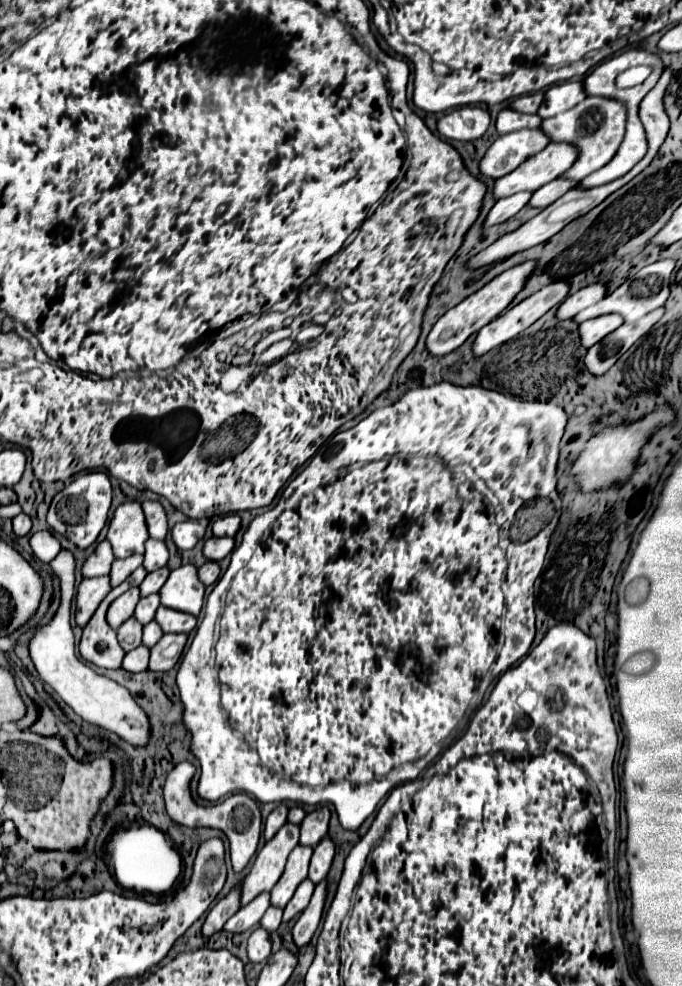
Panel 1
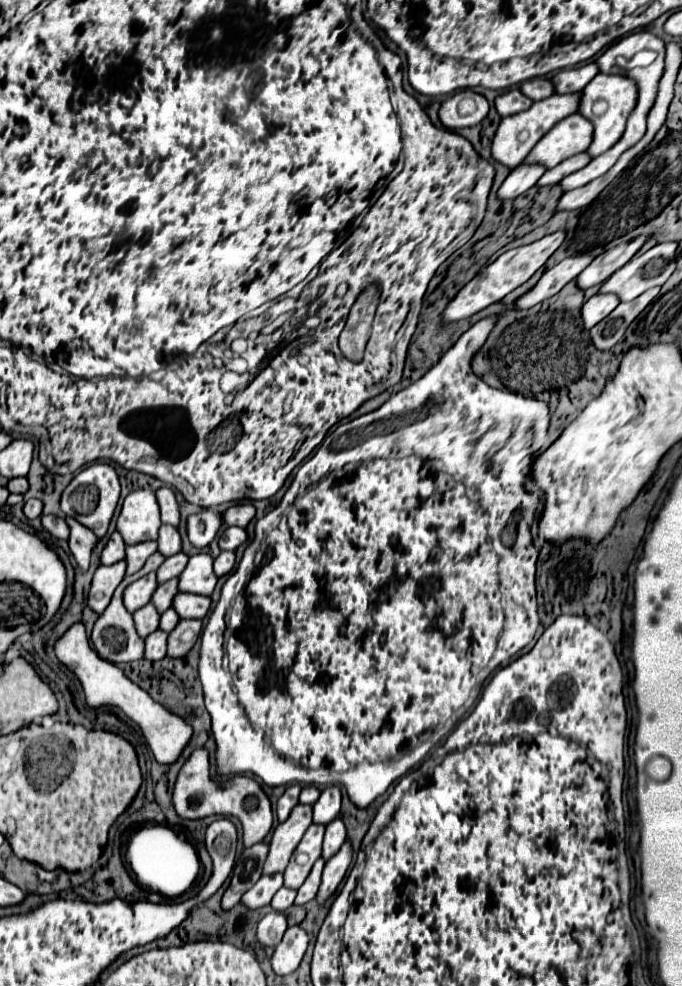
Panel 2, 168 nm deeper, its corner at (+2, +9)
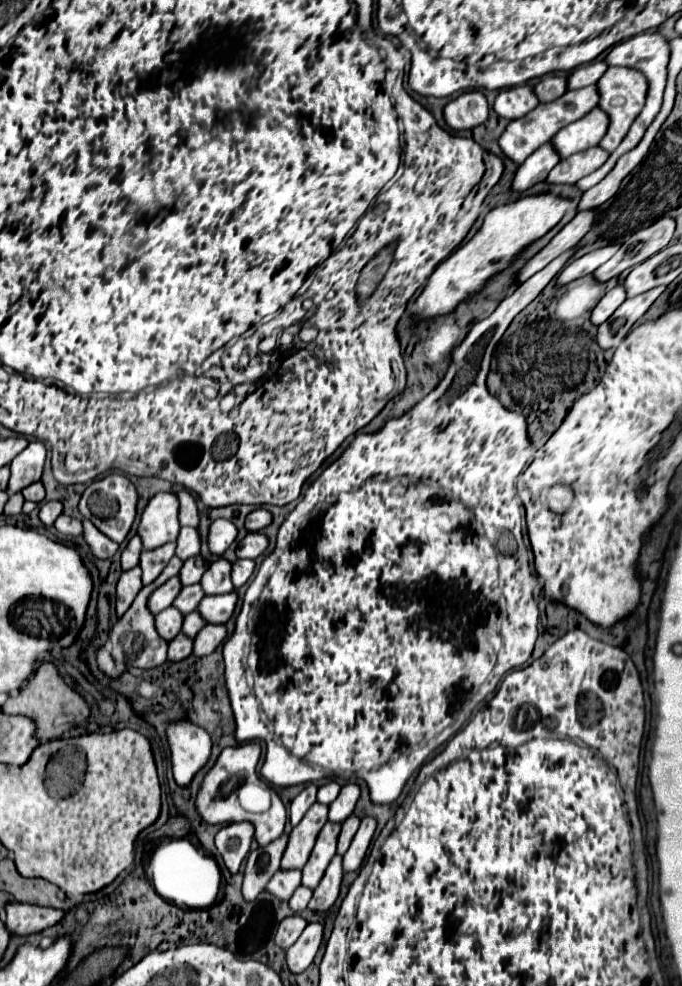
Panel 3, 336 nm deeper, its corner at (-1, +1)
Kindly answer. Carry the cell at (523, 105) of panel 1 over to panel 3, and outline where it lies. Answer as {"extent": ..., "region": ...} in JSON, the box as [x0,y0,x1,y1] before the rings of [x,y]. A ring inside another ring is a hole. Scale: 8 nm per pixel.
{"extent":[535,74,567,102],"region":[[[561,74],[545,76],[541,82],[535,84],[535,96],[539,98],[539,102],[553,102],[565,94],[565,90],[567,90],[565,82],[567,82],[567,78]]]}

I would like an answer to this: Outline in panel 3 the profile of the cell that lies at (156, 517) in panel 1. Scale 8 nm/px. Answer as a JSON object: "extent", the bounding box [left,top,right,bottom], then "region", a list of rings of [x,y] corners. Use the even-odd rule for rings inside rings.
{"extent":[177,490,199,526],"region":[[[181,490],[177,492],[179,498],[179,524],[181,526],[197,526],[199,524],[199,514],[197,514],[197,504],[191,492]]]}

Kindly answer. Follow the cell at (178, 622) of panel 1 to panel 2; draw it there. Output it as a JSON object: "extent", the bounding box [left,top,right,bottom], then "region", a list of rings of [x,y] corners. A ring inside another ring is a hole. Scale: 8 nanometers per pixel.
{"extent":[174,594,212,618],"region":[[[178,594],[174,598],[174,610],[180,618],[204,618],[212,606],[210,596],[194,596],[194,594]]]}

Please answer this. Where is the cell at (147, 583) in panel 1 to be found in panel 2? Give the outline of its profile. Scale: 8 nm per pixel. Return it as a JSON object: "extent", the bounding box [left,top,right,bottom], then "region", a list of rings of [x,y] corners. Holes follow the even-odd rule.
{"extent":[156,552,188,584],"region":[[[178,552],[178,554],[166,558],[164,564],[156,570],[158,582],[162,584],[162,582],[166,582],[170,578],[178,578],[182,574],[182,568],[186,568],[186,564],[188,564],[188,556],[184,552]]]}

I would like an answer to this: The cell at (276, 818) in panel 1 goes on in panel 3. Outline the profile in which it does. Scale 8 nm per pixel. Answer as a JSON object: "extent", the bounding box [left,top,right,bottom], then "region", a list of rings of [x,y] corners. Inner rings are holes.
{"extent":[289,784,317,826],"region":[[[309,784],[303,792],[299,792],[293,798],[293,802],[289,806],[289,822],[291,822],[291,826],[297,826],[299,824],[299,820],[305,816],[305,812],[315,802],[315,796],[317,796],[317,786],[315,784]]]}

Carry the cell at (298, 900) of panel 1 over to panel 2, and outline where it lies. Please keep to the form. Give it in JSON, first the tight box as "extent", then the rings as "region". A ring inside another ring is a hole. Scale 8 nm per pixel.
{"extent":[296,860,324,906],"region":[[[318,860],[318,862],[314,864],[310,876],[306,878],[306,882],[300,886],[298,896],[296,896],[296,904],[298,904],[298,906],[302,906],[302,904],[306,904],[306,902],[310,902],[310,900],[316,898],[318,888],[320,888],[320,882],[322,882],[322,868],[324,868],[324,862]]]}

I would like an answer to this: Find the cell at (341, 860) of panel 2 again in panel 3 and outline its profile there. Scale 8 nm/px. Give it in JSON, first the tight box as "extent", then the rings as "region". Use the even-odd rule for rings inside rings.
{"extent":[343,818,375,874],"region":[[[363,818],[361,826],[359,826],[351,846],[349,846],[349,850],[343,856],[343,872],[345,874],[359,870],[359,866],[361,866],[361,862],[365,858],[365,852],[369,848],[369,842],[373,838],[373,832],[375,832],[375,820],[373,818]]]}

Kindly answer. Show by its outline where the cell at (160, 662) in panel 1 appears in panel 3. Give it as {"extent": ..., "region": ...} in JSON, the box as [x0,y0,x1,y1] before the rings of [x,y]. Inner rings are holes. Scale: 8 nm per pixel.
{"extent":[193,624,227,656],"region":[[[207,624],[203,626],[197,636],[193,638],[193,656],[205,656],[211,654],[227,636],[225,626],[217,626],[217,624]]]}

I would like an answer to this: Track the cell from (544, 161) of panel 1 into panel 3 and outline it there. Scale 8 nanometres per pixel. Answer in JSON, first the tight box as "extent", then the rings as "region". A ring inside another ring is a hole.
{"extent":[551,108,609,158],"region":[[[593,108],[581,120],[561,128],[551,140],[553,148],[561,158],[569,158],[577,152],[597,146],[601,142],[601,138],[605,136],[607,126],[609,126],[607,114],[599,112],[599,108]]]}

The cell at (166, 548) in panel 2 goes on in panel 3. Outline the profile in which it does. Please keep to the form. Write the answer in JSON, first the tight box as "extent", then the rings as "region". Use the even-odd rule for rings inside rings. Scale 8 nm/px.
{"extent":[175,528,199,560],"region":[[[181,528],[177,536],[177,548],[175,556],[181,560],[187,560],[191,556],[199,554],[199,532],[197,528]]]}

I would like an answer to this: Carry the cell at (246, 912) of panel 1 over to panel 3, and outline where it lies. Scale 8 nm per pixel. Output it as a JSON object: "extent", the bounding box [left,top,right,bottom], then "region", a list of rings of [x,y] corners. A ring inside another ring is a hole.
{"extent":[267,870,301,900],"region":[[[279,870],[267,884],[267,892],[279,900],[289,900],[295,888],[301,884],[301,870]]]}

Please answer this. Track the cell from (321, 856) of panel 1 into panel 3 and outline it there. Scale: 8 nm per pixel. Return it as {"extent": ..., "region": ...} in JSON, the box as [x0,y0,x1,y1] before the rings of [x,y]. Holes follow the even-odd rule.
{"extent":[337,816,359,856],"region":[[[349,816],[343,824],[341,824],[341,832],[339,832],[339,838],[337,838],[337,854],[343,856],[351,844],[351,838],[355,836],[357,828],[359,828],[359,818],[357,816]]]}

